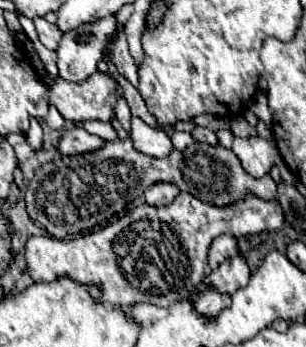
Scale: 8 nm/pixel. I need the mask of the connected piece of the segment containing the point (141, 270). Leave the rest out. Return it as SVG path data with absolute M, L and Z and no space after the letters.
M180 192L168 206L142 204L124 218L76 240L38 236L26 242L26 272L32 282L56 282L60 276L98 288L96 300L112 306L132 306L146 302L172 306L186 298L204 280L206 254L210 242L220 234L246 236L276 232L284 226L282 204L248 194L230 206L212 206L188 192Z

